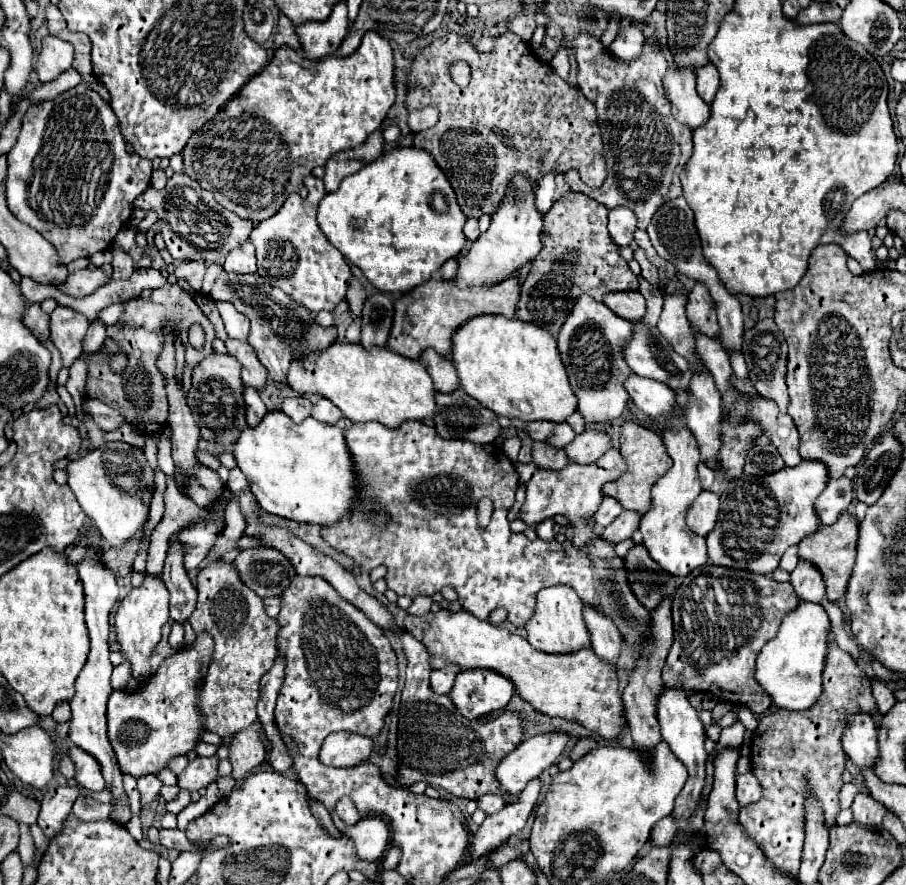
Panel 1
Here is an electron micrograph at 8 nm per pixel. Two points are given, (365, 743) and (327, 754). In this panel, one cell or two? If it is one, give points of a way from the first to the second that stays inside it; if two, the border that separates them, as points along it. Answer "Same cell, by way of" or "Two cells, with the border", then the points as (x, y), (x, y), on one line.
Same cell, by way of (345, 747)

